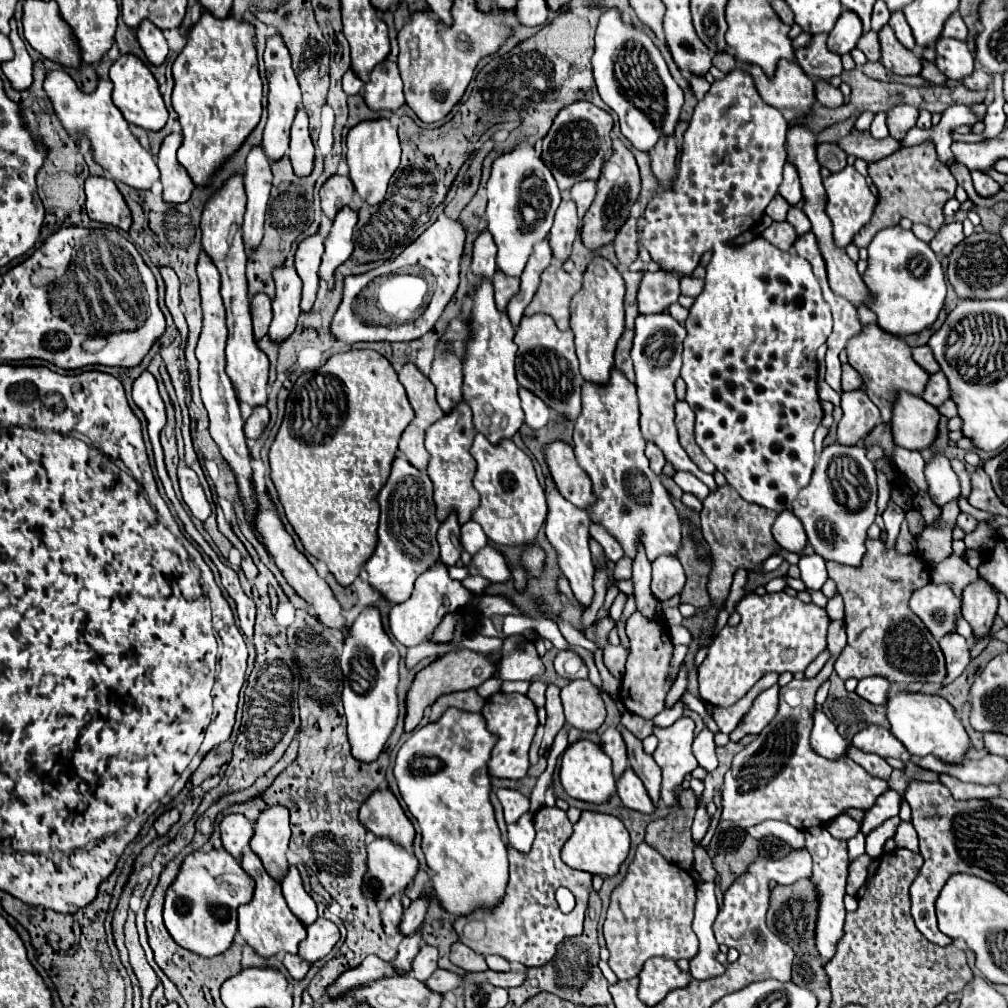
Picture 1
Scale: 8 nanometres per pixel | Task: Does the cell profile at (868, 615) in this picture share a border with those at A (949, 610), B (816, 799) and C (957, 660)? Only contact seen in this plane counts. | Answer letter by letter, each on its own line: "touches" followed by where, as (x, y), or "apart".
A: touches (917, 615)
B: touches (837, 658)
C: touches (944, 658)

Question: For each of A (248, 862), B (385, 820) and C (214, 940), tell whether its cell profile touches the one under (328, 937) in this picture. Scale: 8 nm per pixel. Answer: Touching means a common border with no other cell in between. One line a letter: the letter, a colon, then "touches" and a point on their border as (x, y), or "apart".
A: touches (301, 941)
B: apart
C: apart

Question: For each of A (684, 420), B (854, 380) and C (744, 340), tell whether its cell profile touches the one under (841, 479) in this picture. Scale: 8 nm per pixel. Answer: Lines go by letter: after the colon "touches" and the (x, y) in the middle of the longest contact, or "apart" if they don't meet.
A: apart
B: apart
C: touches (806, 485)

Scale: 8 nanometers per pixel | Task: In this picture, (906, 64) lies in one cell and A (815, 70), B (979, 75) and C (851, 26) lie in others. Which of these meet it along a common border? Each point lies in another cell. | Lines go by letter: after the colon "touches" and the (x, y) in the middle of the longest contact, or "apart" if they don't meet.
A: apart
B: apart
C: apart

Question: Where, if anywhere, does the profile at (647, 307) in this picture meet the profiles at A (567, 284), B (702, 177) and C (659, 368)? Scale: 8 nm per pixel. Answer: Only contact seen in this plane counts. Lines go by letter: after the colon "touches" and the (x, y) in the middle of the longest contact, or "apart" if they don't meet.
A: apart
B: touches (670, 271)
C: touches (653, 313)

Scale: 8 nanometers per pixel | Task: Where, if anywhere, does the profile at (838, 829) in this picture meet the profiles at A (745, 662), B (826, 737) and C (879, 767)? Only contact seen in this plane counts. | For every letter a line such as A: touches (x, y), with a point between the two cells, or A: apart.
A: apart
B: apart
C: apart

